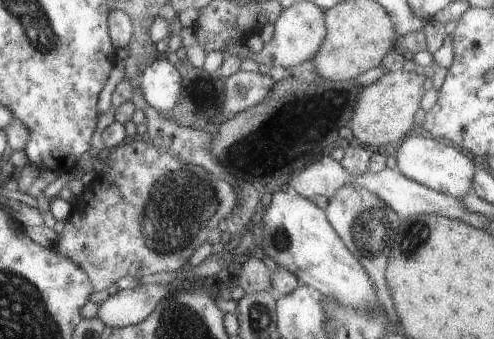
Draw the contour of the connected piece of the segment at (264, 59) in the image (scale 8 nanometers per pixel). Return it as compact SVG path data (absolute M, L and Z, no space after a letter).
M311 1L294 2L287 10L281 12L274 24L272 39L252 58L261 64L293 68L315 58L328 35L328 24L325 21L326 11Z

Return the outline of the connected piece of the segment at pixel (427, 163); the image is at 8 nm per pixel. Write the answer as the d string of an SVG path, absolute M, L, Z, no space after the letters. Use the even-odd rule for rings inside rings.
M429 134L407 137L396 150L397 167L405 176L459 199L471 193L473 162L459 147Z

